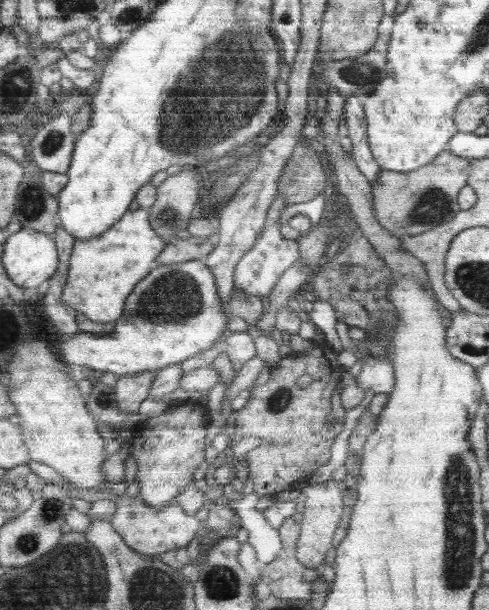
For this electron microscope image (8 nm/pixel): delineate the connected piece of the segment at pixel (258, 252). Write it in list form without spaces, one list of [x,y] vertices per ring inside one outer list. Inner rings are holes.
[[[278,196],[271,203],[267,213],[267,219],[265,220],[265,228],[257,237],[256,243],[252,246],[252,249],[242,256],[242,260],[240,260],[240,262],[236,264],[236,268],[234,268],[235,274],[233,282],[235,288],[244,290],[250,295],[260,297],[265,295],[268,296],[283,272],[288,270],[300,257],[297,240],[285,238],[280,233],[282,225],[279,219],[285,208],[285,203],[283,201],[285,201],[285,197]]]

